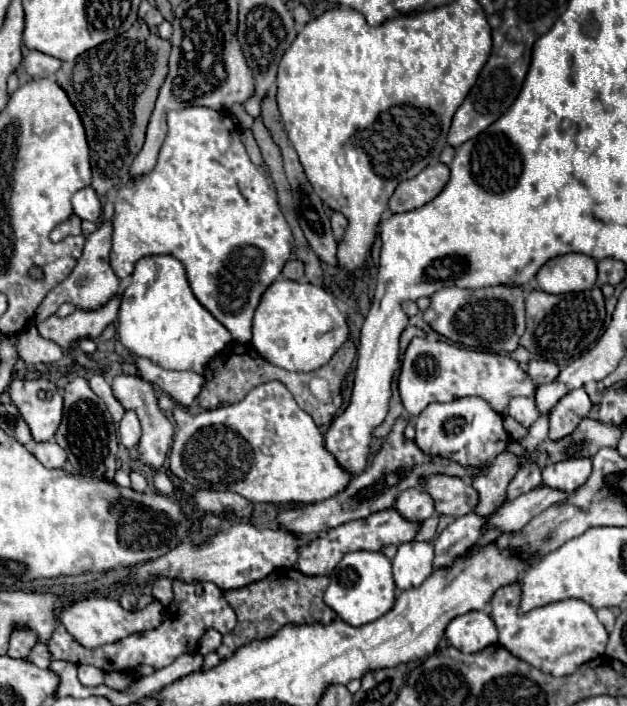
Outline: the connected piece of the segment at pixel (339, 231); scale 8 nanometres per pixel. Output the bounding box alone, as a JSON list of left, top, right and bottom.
[329,213,347,239]

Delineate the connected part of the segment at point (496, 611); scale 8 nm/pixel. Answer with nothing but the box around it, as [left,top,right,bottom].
[491,581,605,677]

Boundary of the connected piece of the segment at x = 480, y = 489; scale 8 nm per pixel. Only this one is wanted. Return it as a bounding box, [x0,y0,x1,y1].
[471,451,519,515]

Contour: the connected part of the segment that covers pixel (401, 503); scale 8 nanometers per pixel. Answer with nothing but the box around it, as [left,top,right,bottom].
[395,487,435,523]

